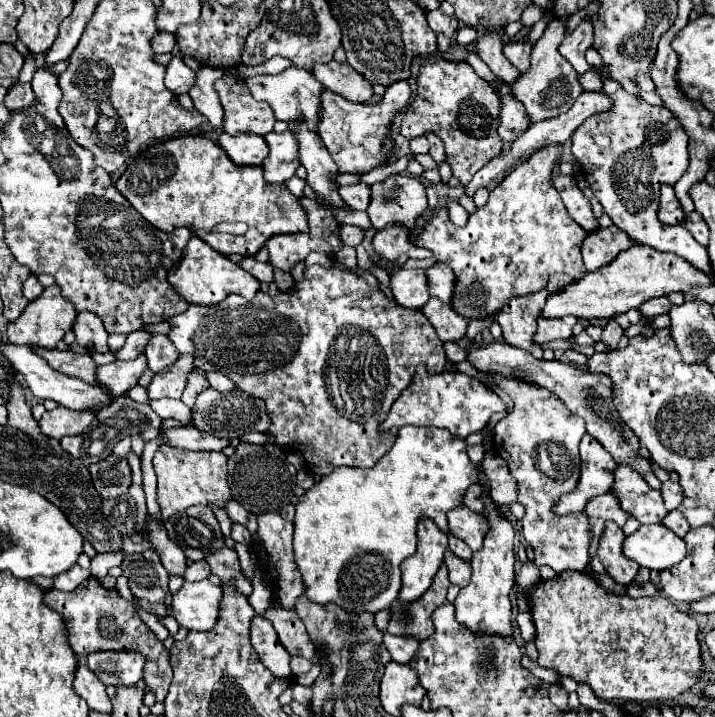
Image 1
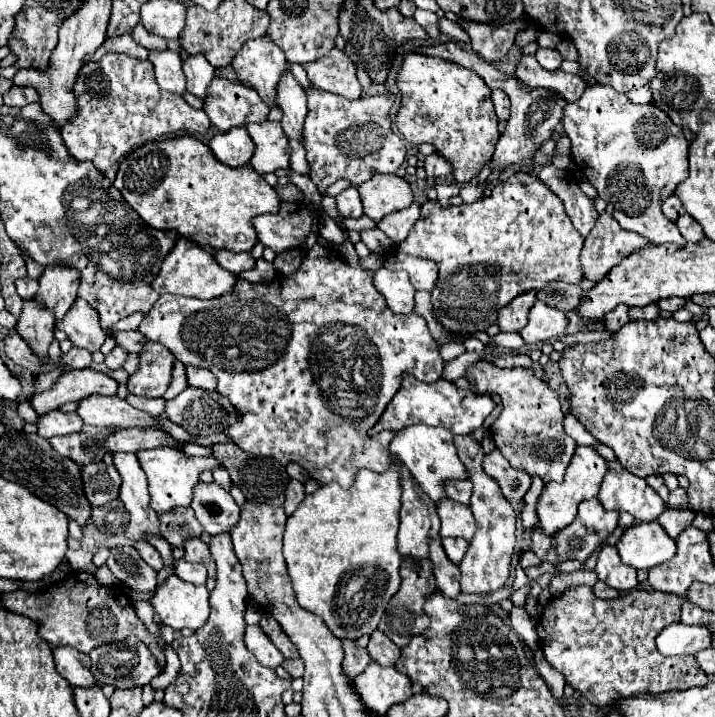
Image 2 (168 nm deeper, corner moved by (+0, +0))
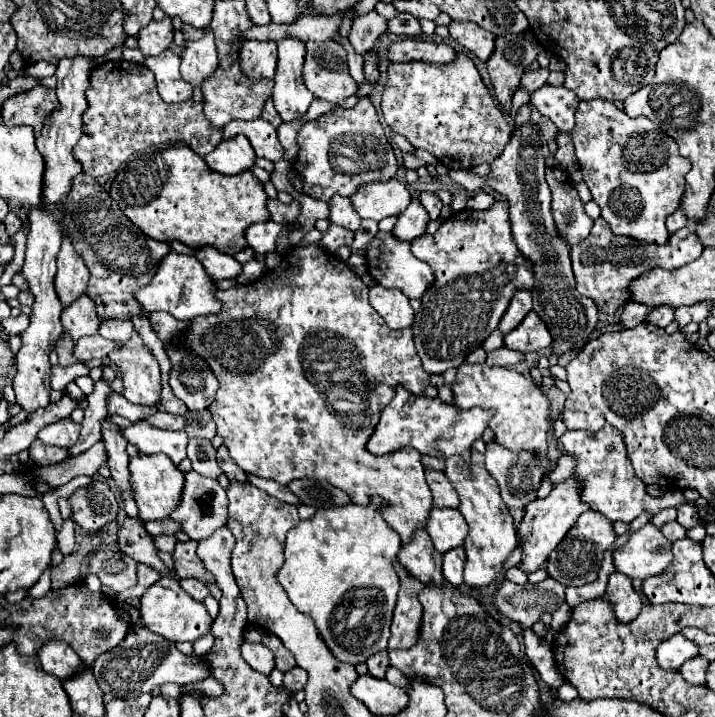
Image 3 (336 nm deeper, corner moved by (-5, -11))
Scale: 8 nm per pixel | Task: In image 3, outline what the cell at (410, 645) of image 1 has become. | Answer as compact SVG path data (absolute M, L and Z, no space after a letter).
M382 651L382 653L378 653L378 655L372 655L372 657L366 661L366 665L368 665L368 673L370 673L372 677L384 679L384 671L386 671L386 667L388 667L388 653Z

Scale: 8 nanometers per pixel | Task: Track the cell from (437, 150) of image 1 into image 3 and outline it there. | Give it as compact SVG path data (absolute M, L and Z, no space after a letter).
M420 193L420 203L426 207L426 211L428 211L428 215L430 215L432 221L440 217L442 203L440 203L440 199L436 195L432 195L432 193Z

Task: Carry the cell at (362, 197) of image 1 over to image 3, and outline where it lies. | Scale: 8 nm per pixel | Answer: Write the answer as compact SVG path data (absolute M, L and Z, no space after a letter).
M332 197L330 199L330 217L332 223L356 231L360 227L360 215L354 211L352 201L348 197Z

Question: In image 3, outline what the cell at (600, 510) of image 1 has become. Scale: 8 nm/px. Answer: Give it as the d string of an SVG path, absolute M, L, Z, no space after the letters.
M584 511L578 517L576 527L572 527L572 531L568 531L568 535L558 543L558 547L548 557L546 571L552 579L560 581L566 587L568 585L580 587L580 585L594 583L598 579L598 569L602 565L604 553L614 541L616 541L616 533L614 533L612 523L608 519L604 519L602 515L596 515L596 511Z

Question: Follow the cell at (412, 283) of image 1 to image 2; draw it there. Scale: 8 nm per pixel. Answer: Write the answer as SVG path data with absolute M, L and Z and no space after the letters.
M379 268L373 278L375 288L385 296L387 306L395 314L411 314L415 306L415 288L407 276L391 272L387 268Z

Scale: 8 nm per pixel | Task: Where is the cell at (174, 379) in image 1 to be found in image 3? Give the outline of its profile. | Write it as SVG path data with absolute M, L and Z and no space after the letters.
M134 331L118 349L108 355L108 359L120 369L124 397L136 405L156 405L160 399L160 365L156 357L142 343L140 335Z

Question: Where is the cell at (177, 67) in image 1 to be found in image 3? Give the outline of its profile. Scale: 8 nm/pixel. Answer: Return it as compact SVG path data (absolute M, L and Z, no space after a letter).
M168 49L158 57L148 57L144 61L148 69L156 75L158 83L158 93L164 101L168 103L178 103L178 101L188 101L192 97L192 85L186 83L178 71L180 57Z

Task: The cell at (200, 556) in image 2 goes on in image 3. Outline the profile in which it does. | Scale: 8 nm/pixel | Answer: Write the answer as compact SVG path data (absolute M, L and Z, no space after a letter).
M186 541L186 543L176 543L174 551L172 551L172 559L174 559L174 569L178 573L180 579L186 577L194 577L200 579L202 583L206 583L210 587L210 593L214 599L220 599L220 589L214 583L214 577L210 575L210 571L204 567L204 563L198 559L196 555L196 541Z

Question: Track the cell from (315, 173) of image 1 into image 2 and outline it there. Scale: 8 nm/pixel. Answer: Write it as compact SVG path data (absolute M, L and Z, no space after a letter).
M289 70L285 72L277 88L277 100L283 112L281 126L287 138L303 142L303 120L307 116L307 98L305 98L305 90L297 84L297 80Z

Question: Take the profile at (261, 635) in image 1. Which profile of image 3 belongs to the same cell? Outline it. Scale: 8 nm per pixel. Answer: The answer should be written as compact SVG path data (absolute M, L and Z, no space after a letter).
M244 641L240 645L240 655L258 673L268 675L274 669L274 655L272 655L272 651L268 651L268 647L262 647L262 643L254 645L254 643Z

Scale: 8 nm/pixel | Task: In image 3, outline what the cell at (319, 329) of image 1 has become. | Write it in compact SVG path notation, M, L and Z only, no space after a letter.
M304 243L304 245L298 245L298 247L290 249L288 253L282 255L282 261L274 271L268 271L266 275L262 275L260 279L256 279L252 283L236 285L236 287L226 289L226 291L218 291L218 299L222 303L220 313L196 317L192 321L188 333L186 333L186 343L196 355L200 355L202 359L208 361L208 365L212 367L216 379L220 381L216 401L208 407L208 411L212 413L212 419L216 423L216 433L224 439L224 445L228 447L230 457L246 473L254 473L254 475L260 475L264 479L278 481L280 485L286 485L286 483L290 483L294 479L304 479L304 477L314 477L316 475L316 479L326 479L334 487L340 487L342 491L346 491L350 495L352 503L370 505L372 497L382 497L382 501L386 503L382 507L382 515L384 515L386 523L390 527L394 527L394 531L400 535L402 543L408 543L412 539L414 529L424 527L424 523L426 523L426 519L430 515L430 509L432 509L432 495L430 495L430 489L428 489L428 485L424 481L424 467L422 467L422 461L420 461L420 453L408 446L399 449L396 453L376 457L376 455L366 451L366 441L368 441L368 437L372 435L372 431L374 431L374 427L378 423L380 411L392 401L396 385L402 384L413 395L422 395L424 387L430 381L430 375L422 369L420 357L416 355L412 331L410 329L398 329L398 331L388 329L384 319L380 319L380 315L376 311L372 311L372 307L370 307L370 303L368 303L368 287L364 285L364 281L356 273L352 273L344 261L332 257L332 253L328 253L318 243Z

